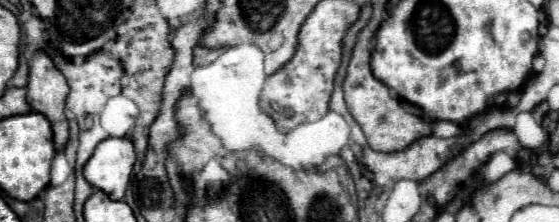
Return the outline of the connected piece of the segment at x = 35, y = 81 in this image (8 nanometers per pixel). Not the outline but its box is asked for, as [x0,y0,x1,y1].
[27,49,69,149]

